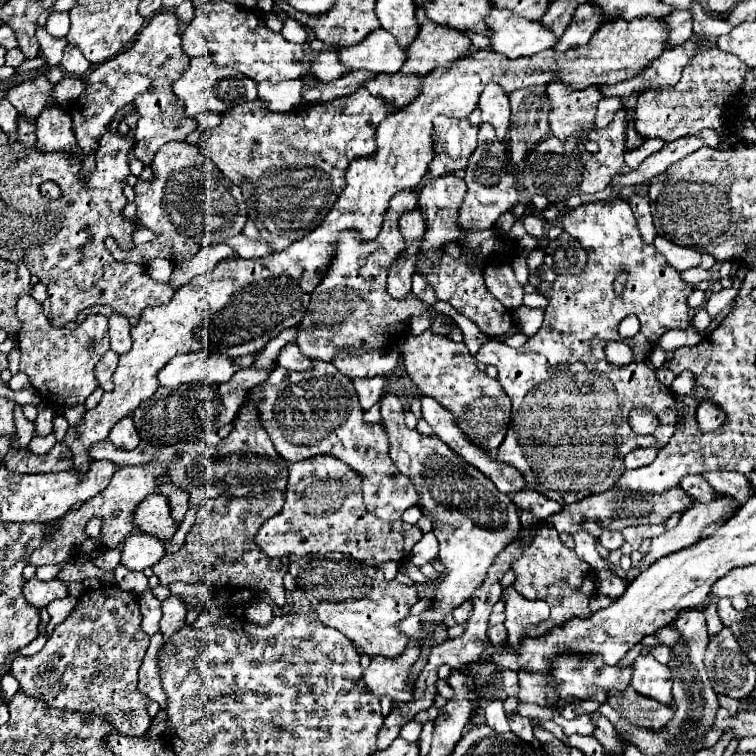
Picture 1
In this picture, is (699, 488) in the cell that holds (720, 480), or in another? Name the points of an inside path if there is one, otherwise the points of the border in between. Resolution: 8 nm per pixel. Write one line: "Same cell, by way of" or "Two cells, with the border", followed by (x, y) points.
Two cells, with the border (703, 475), (704, 480), (719, 495)

